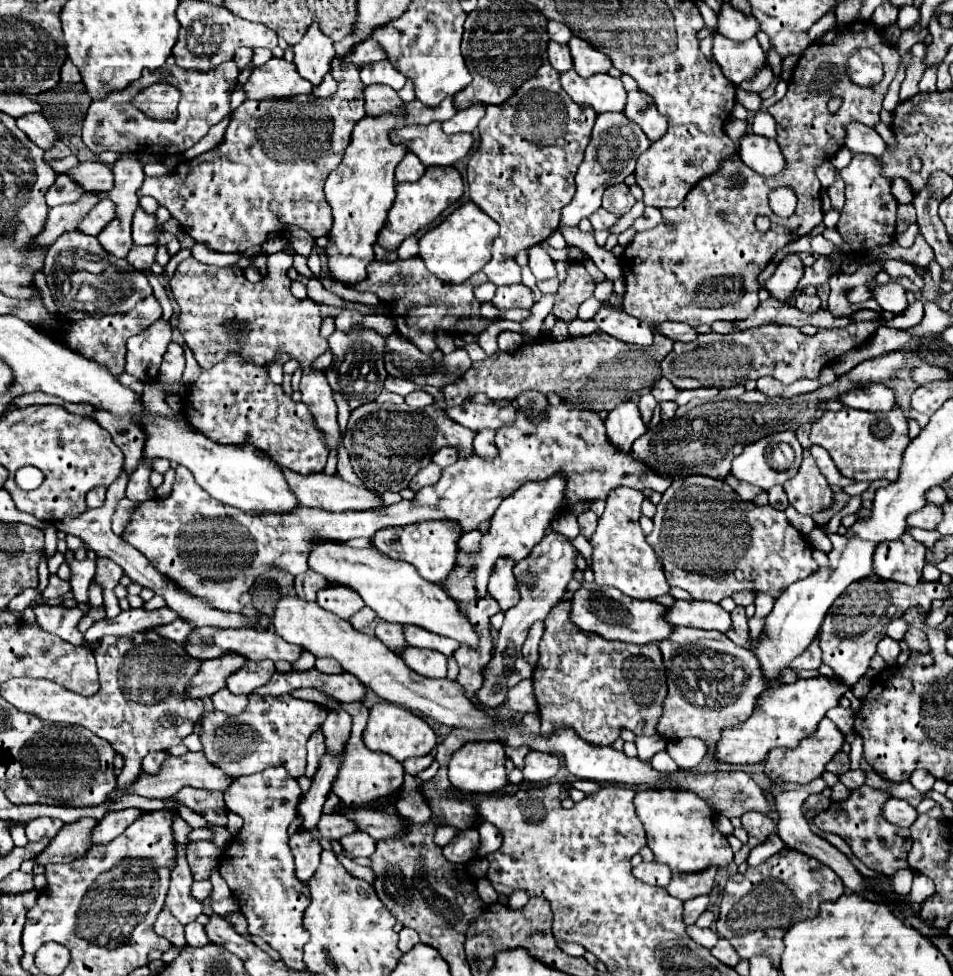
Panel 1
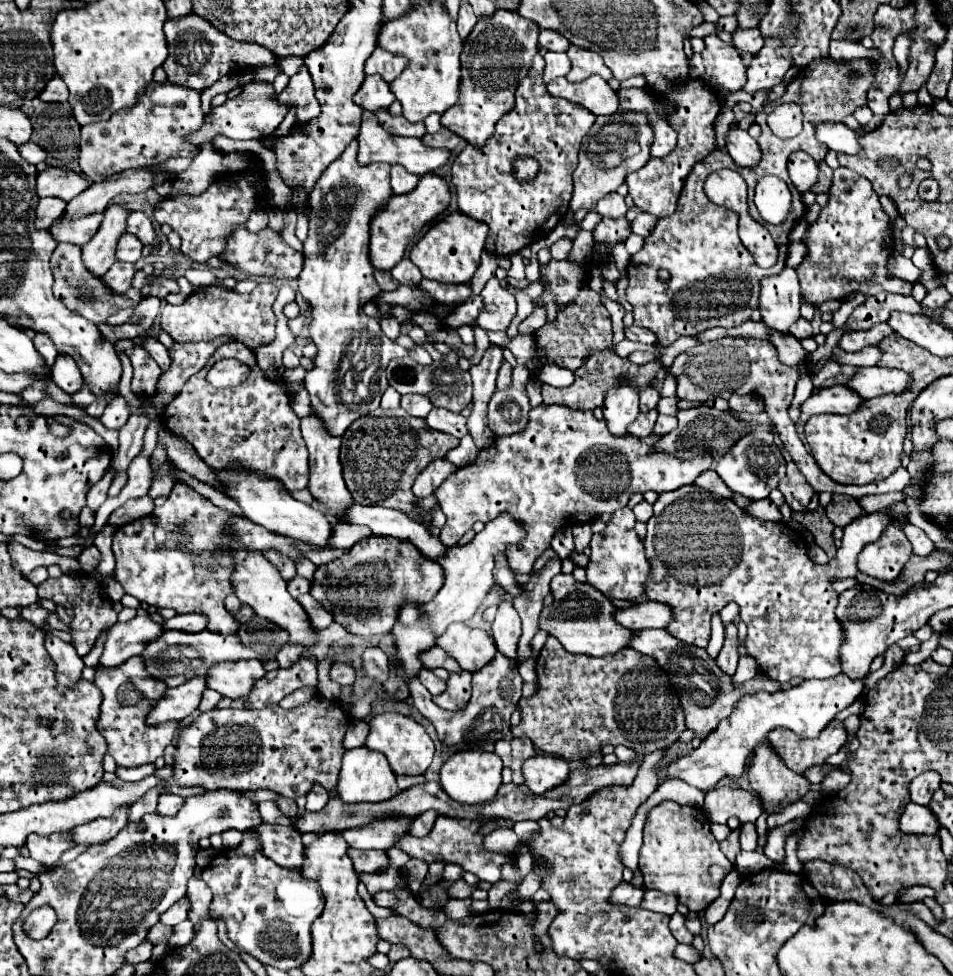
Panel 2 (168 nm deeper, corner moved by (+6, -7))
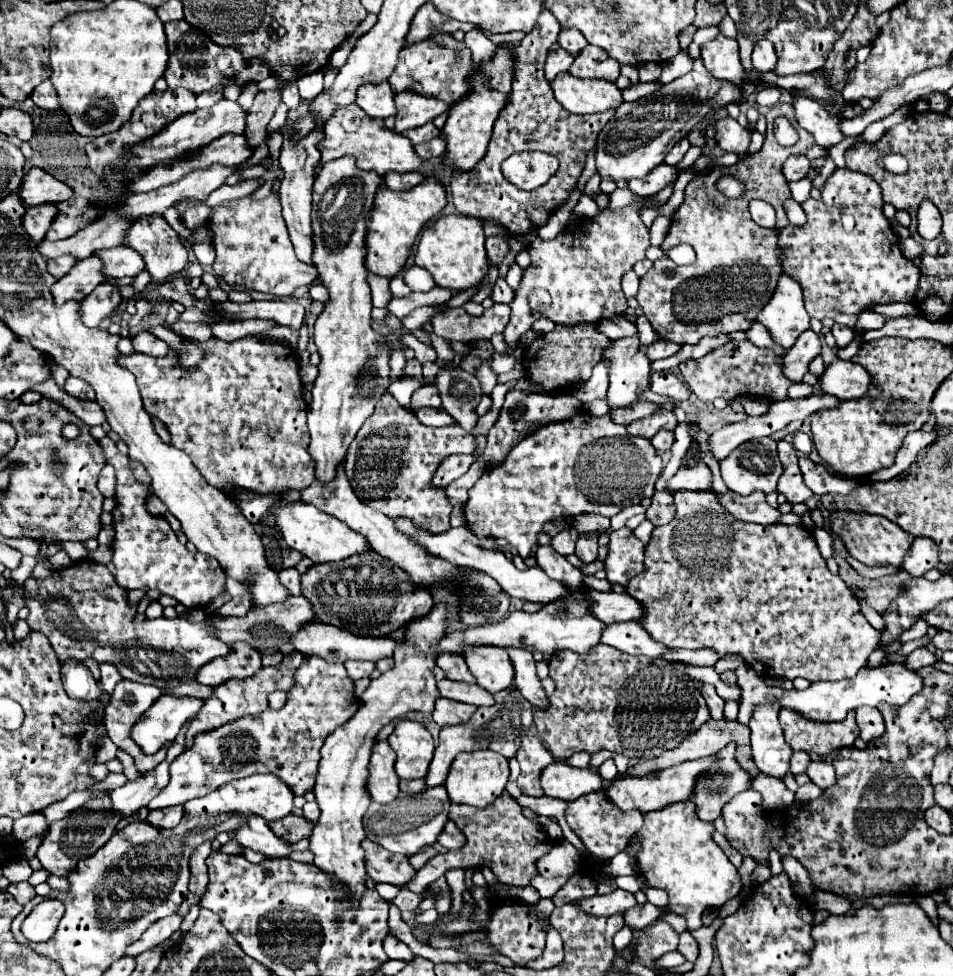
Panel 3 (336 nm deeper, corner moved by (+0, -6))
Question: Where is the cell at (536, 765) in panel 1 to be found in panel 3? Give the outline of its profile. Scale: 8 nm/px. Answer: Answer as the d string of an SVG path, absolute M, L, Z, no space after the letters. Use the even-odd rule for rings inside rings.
M555 761L541 773L541 787L547 797L569 803L579 795L601 791L603 779L595 769L575 769L563 761Z

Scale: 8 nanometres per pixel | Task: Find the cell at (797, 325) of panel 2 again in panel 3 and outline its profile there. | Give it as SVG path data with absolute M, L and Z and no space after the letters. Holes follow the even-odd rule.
M809 329L797 339L797 343L783 357L783 371L787 379L799 383L807 373L809 363L819 355L821 355L821 339L817 337L817 333Z

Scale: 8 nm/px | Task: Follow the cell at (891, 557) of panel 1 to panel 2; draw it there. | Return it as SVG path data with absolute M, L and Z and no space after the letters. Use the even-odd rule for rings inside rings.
M891 522L877 542L863 548L857 566L861 572L873 578L893 582L897 576L901 576L901 568L905 568L911 554L911 544L901 532L901 526Z

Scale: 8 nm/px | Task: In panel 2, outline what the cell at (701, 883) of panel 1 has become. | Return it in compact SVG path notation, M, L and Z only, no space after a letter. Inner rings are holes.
M647 890L645 892L645 900L641 902L641 908L647 908L647 910L653 910L653 912L661 912L661 914L675 914L677 912L677 906L679 900L677 896L665 896L665 894L659 894L657 890Z

